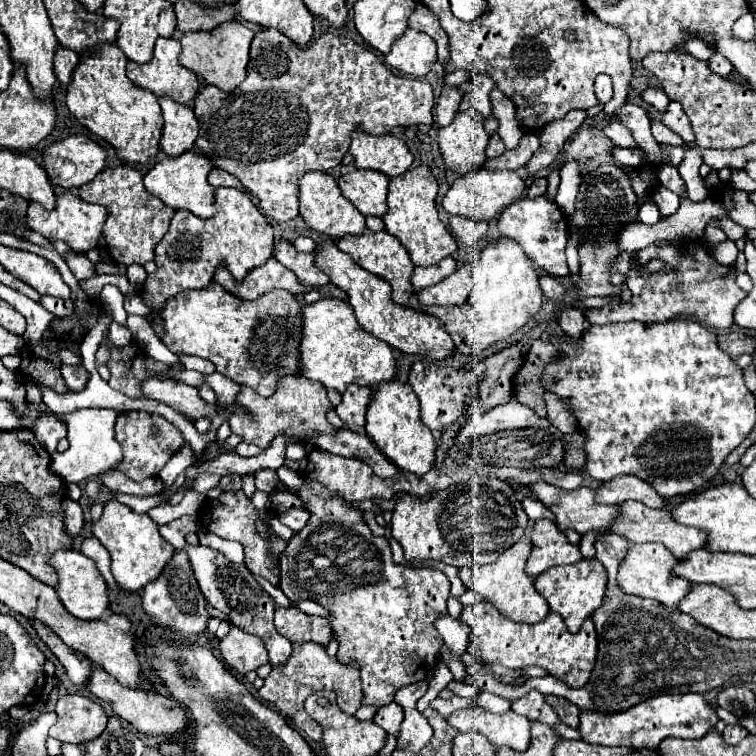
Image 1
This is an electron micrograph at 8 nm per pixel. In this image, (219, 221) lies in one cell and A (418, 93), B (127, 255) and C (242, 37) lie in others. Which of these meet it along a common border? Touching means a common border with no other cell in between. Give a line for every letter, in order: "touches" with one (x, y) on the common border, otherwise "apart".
A: touches (262, 212)
B: touches (163, 235)
C: apart

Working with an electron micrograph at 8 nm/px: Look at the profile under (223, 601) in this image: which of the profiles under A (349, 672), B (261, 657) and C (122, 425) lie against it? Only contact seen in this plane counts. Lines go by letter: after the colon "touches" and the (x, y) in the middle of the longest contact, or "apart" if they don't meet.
A: touches (287, 659)
B: touches (255, 636)
C: apart

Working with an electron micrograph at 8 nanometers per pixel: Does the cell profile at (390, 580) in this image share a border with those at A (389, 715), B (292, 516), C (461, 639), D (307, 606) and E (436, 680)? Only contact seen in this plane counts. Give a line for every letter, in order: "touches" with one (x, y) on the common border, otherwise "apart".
A: touches (386, 704)
B: touches (307, 519)
C: touches (435, 627)
D: touches (315, 602)
E: touches (431, 670)

